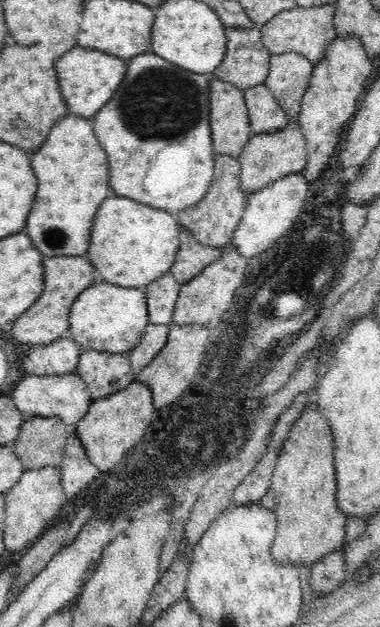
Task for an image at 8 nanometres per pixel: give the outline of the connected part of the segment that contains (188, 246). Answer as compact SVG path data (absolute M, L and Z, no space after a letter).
M180 227L178 231L178 238L180 238L180 247L178 247L170 272L180 285L189 283L197 277L196 275L202 273L204 267L222 259L220 248L198 243L196 238L183 227Z

